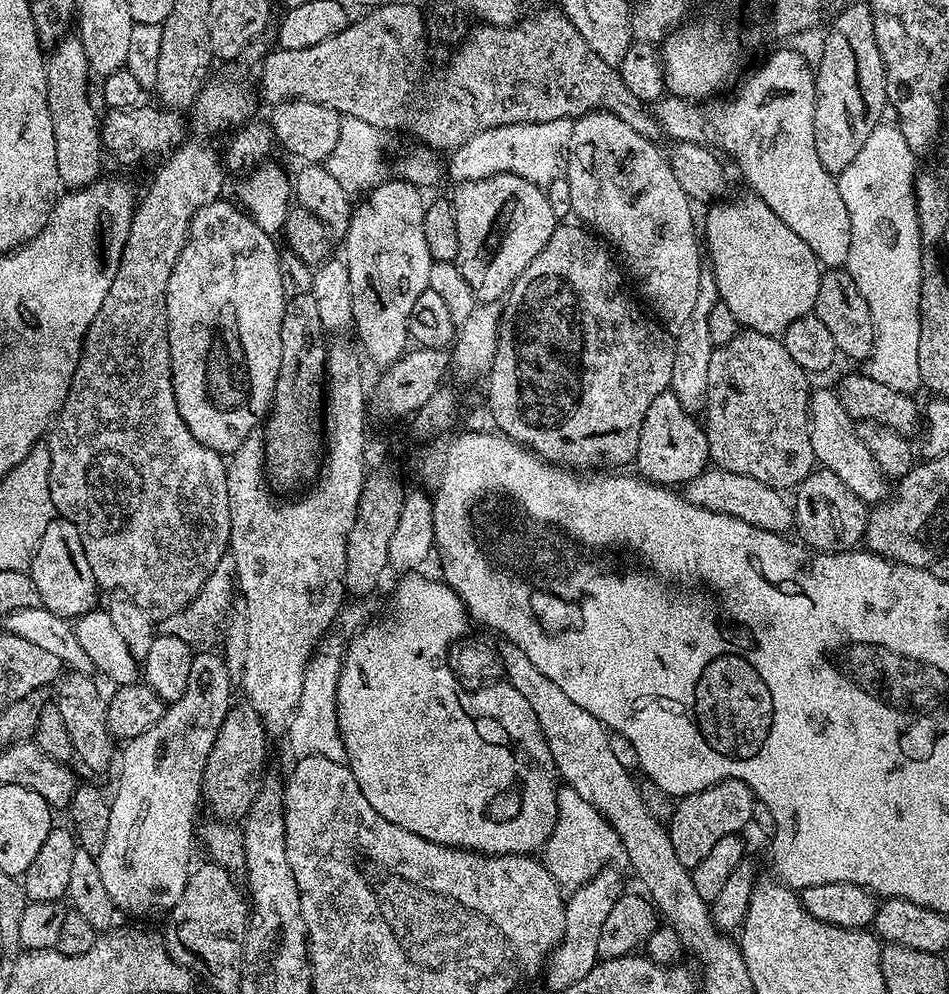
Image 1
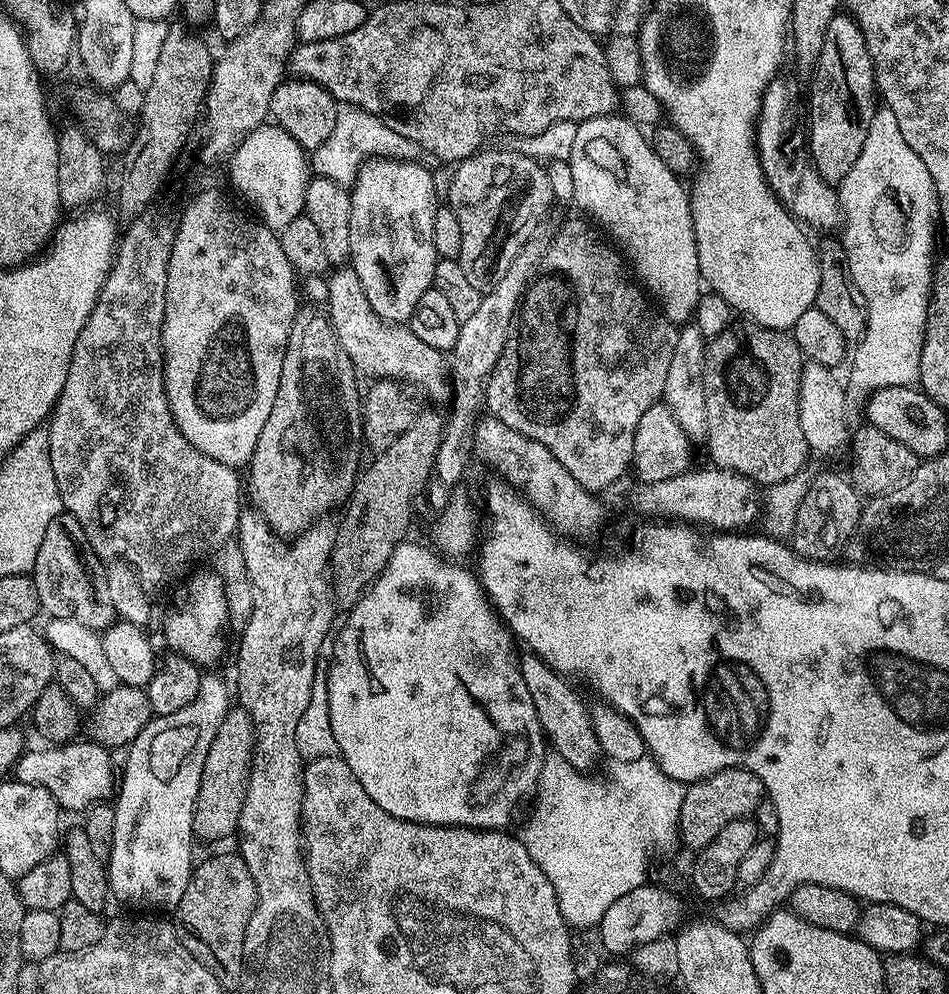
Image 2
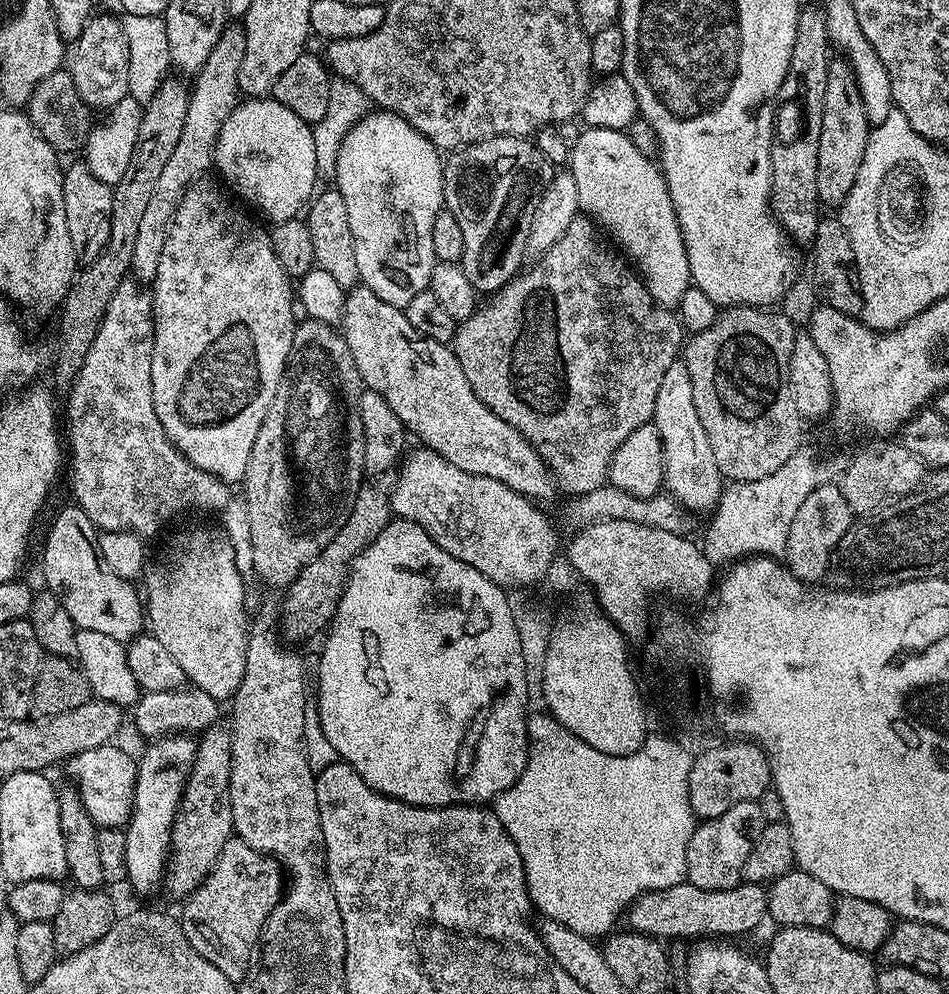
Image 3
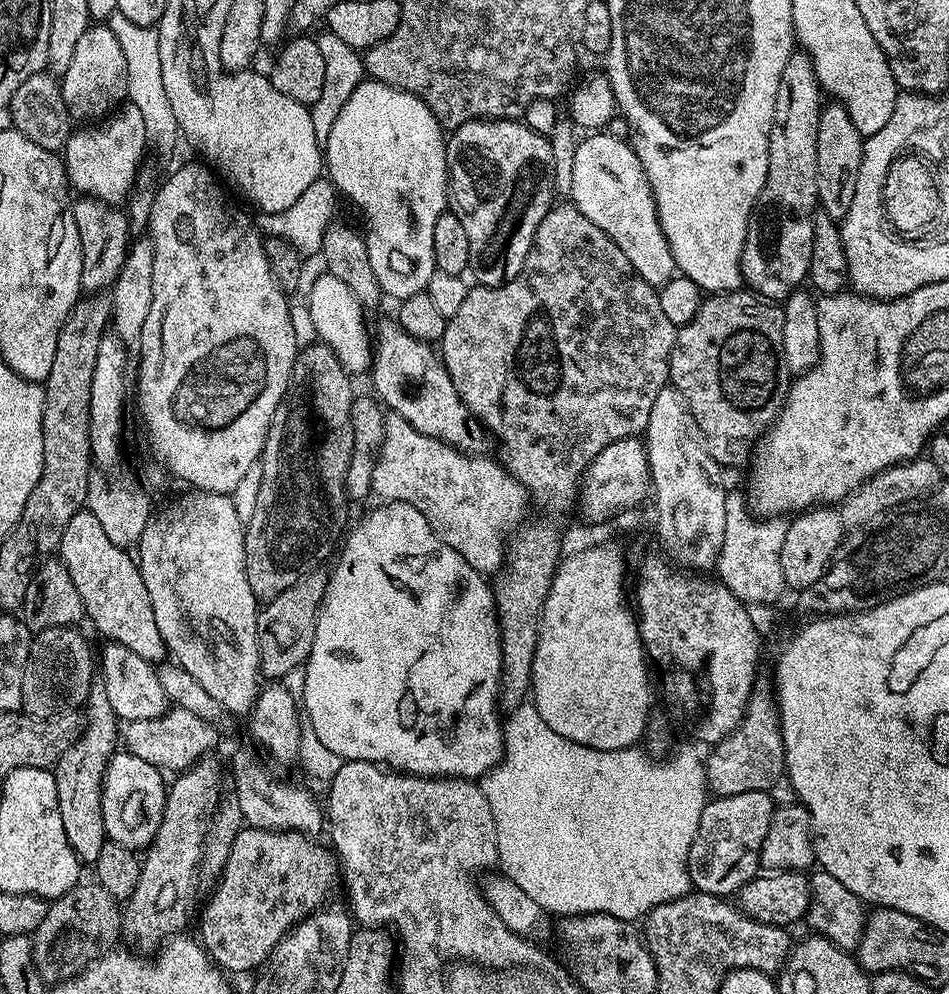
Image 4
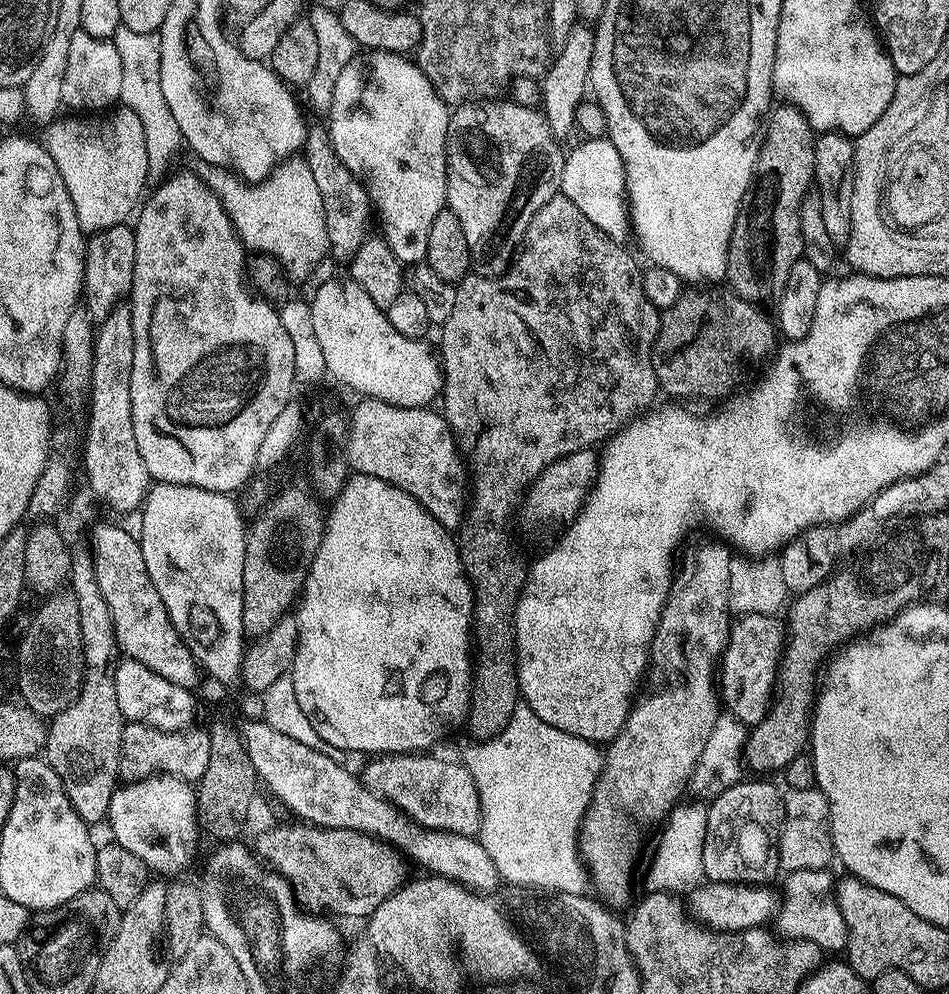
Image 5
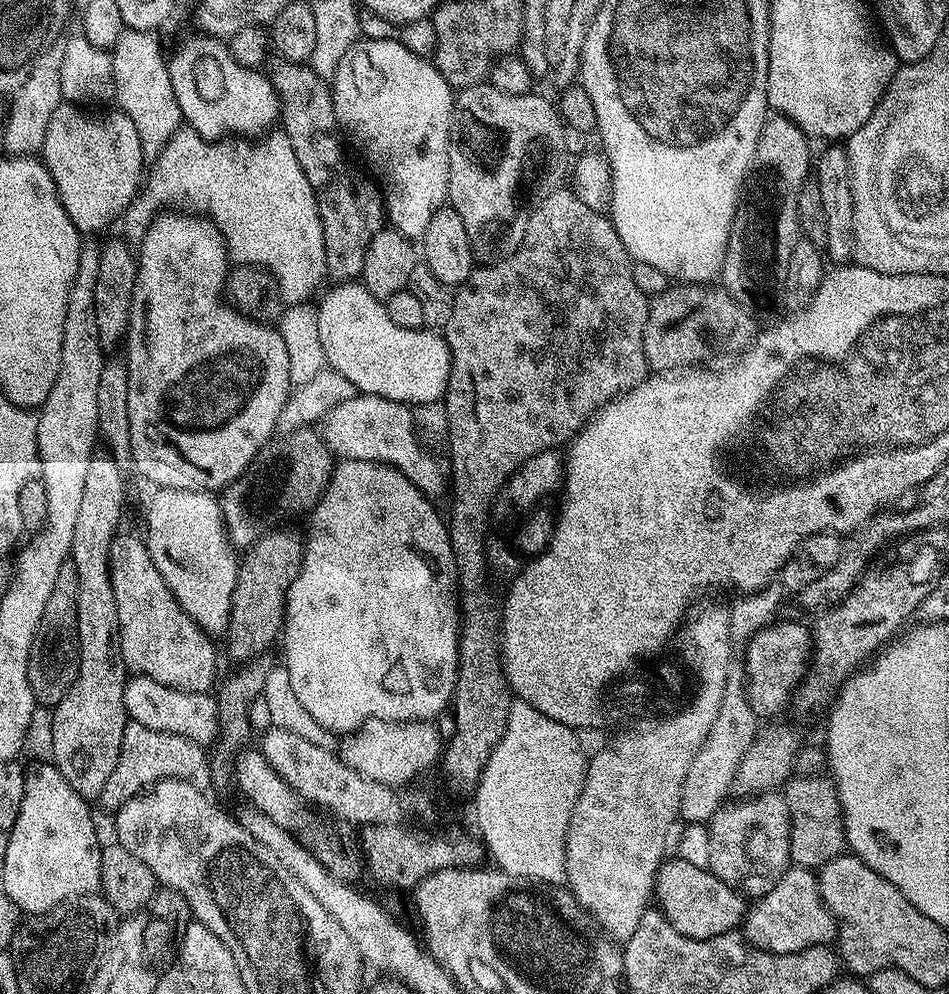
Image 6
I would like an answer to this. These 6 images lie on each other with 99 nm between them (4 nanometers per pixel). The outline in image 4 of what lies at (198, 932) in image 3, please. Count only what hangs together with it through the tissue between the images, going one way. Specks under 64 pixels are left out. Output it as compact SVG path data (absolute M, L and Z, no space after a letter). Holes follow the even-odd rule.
M245 826L241 828L236 837L232 839L232 849L226 858L226 864L220 875L220 879L216 881L211 889L212 897L204 904L204 909L200 912L200 936L198 935L199 943L202 945L205 952L212 958L213 964L219 966L225 973L233 974L232 972L248 972L251 968L259 969L261 965L267 961L268 955L272 952L272 948L278 941L284 937L291 928L294 927L300 920L304 920L307 916L323 907L328 896L328 888L337 887L338 877L340 876L340 865L333 853L327 847L324 848L320 844L315 844L311 835L303 832L272 832L268 828L254 828Z

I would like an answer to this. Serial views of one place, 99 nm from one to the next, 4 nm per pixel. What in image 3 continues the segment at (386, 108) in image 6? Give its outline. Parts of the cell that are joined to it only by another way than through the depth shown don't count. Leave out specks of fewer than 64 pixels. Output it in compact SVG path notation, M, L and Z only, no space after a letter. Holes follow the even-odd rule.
M383 110L369 111L346 134L338 150L335 188L346 202L350 234L354 238L354 258L358 258L360 284L369 288L382 302L403 308L414 294L425 291L432 283L432 268L438 262L430 230L434 218L444 208L444 166L441 153L410 122L398 114Z

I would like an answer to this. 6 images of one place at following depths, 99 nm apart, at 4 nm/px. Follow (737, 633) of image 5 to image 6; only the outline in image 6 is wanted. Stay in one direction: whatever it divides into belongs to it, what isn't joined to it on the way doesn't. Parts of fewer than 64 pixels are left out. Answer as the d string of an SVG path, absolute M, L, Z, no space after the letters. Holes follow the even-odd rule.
M792 620L778 623L772 622L753 634L742 652L742 669L747 680L749 706L757 718L776 716L784 707L789 707L796 689L804 679L804 673L808 670L812 655L812 633L807 623L795 624Z

